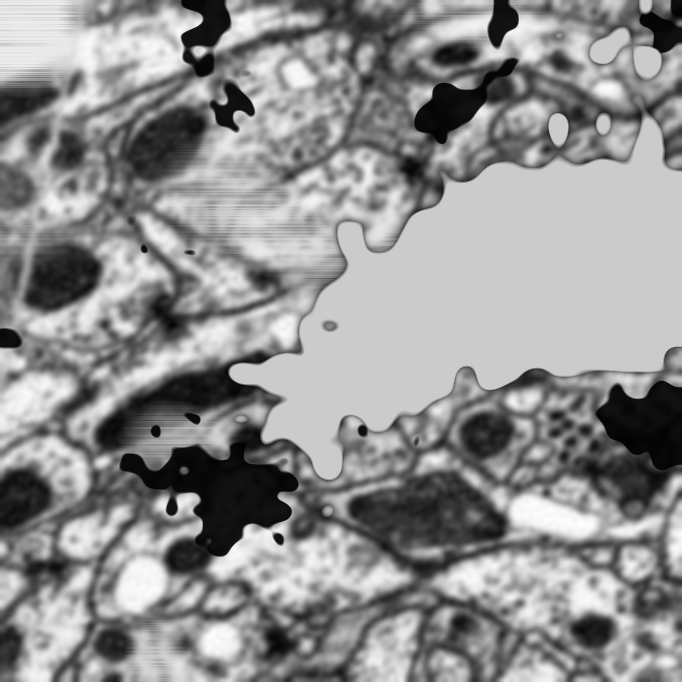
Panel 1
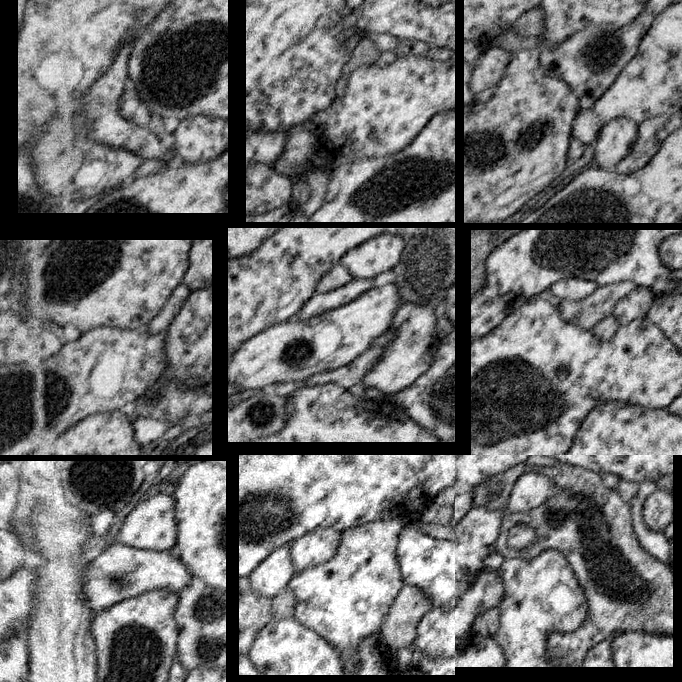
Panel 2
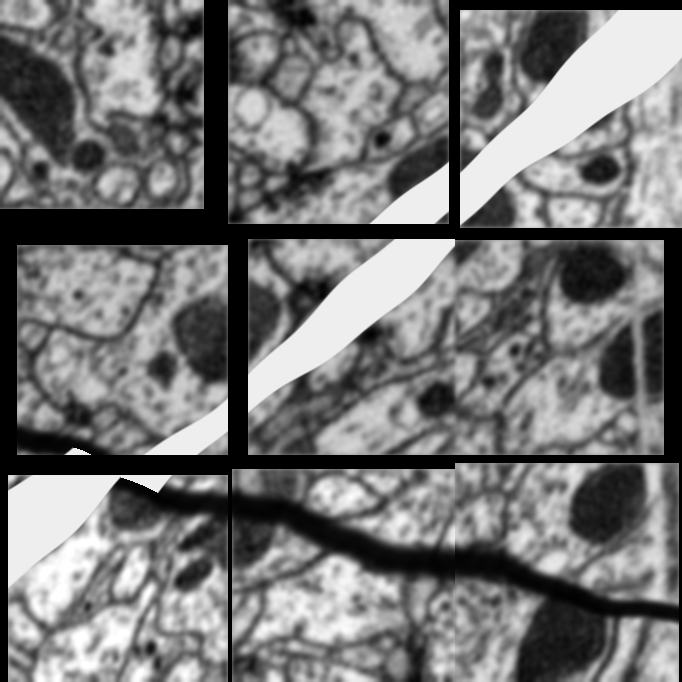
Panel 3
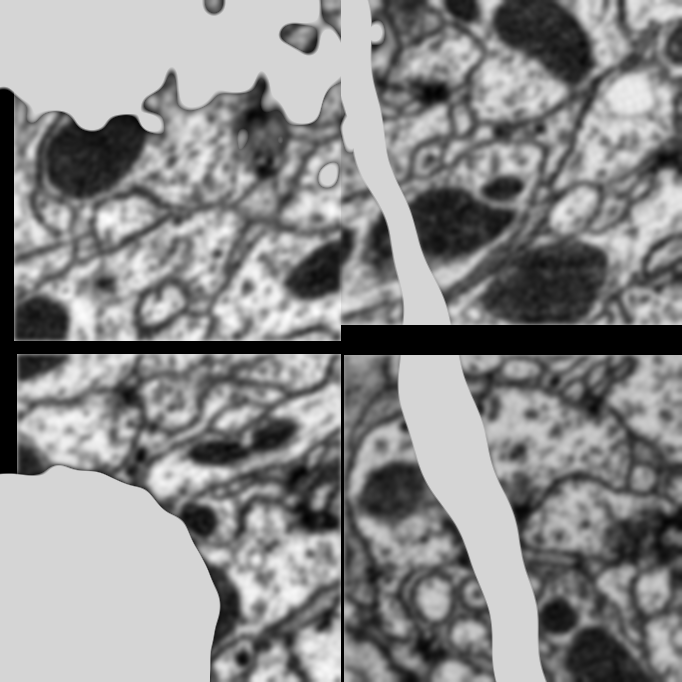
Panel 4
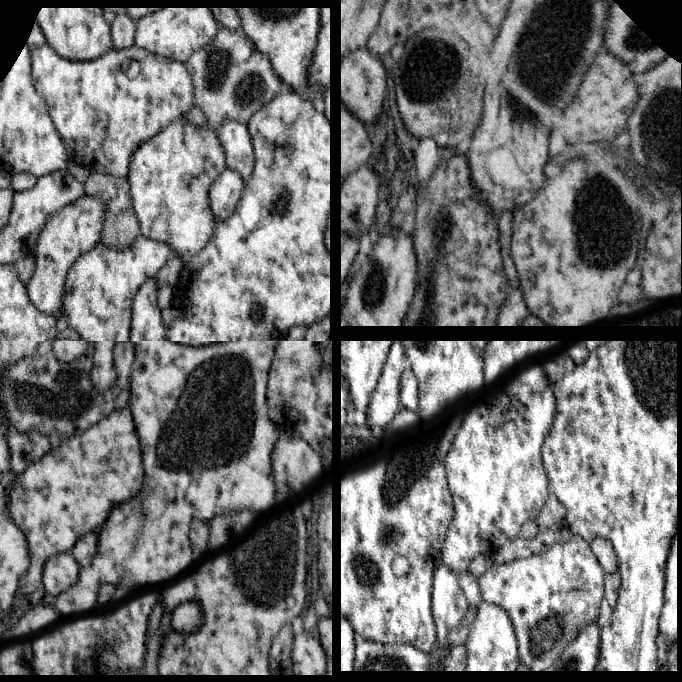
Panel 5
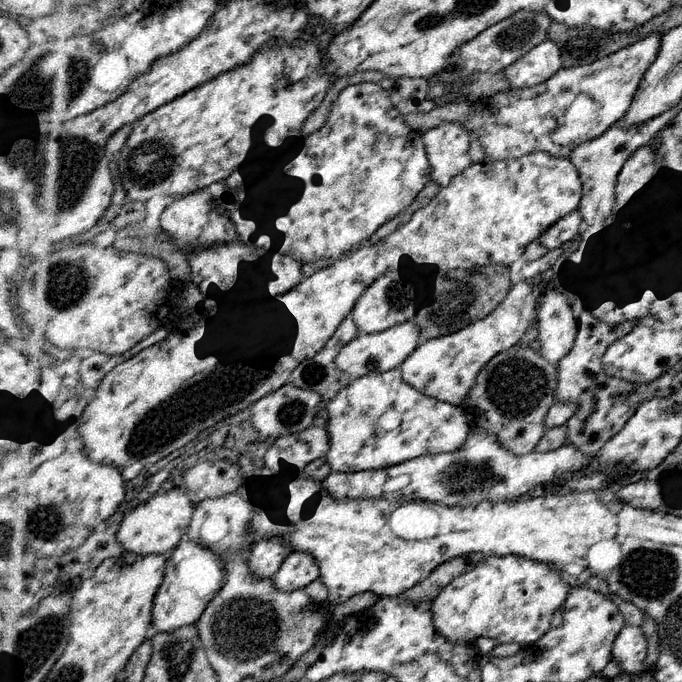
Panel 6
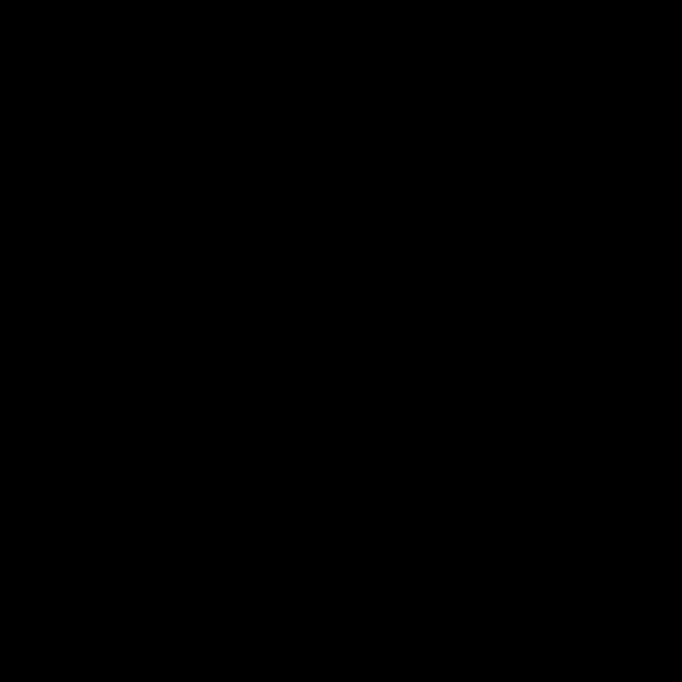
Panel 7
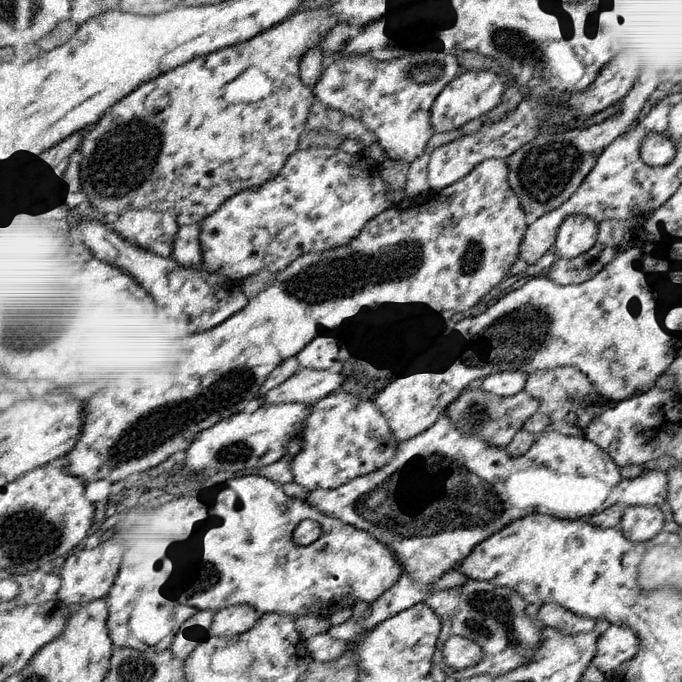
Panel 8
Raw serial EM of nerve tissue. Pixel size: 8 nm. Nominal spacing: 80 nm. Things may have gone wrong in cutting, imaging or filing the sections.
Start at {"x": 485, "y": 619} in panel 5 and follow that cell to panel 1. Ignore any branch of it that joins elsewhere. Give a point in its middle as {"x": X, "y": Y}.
{"x": 536, "y": 117}

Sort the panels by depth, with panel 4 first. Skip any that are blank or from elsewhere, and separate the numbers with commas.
4, 3, 2, 5, 8, 1, 6

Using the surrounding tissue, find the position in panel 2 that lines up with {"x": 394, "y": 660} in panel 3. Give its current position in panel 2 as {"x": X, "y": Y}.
{"x": 366, "y": 52}

